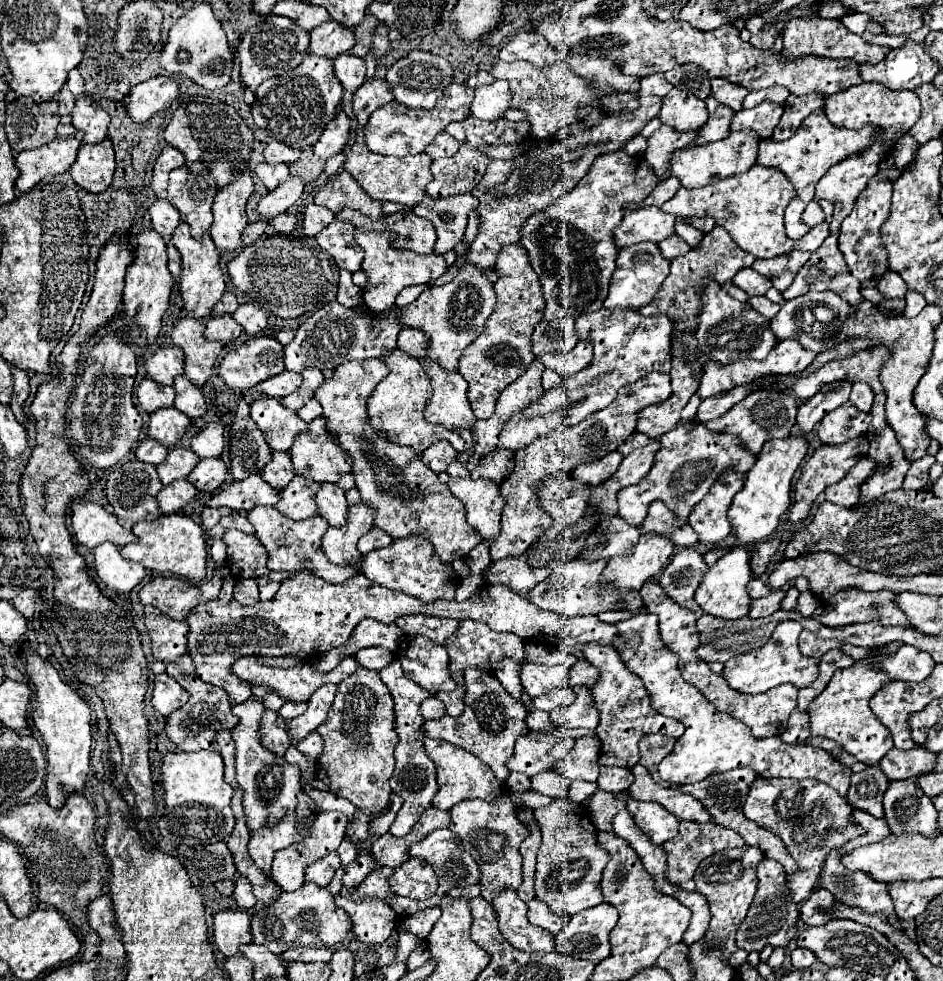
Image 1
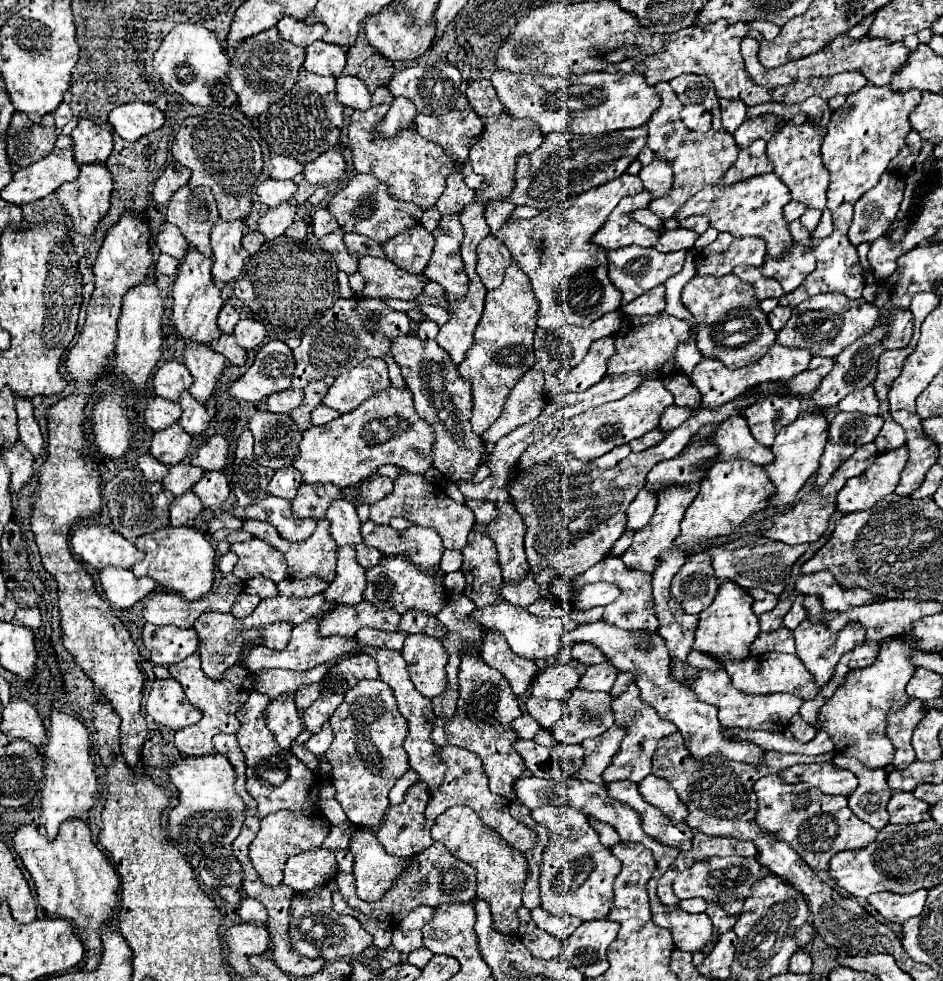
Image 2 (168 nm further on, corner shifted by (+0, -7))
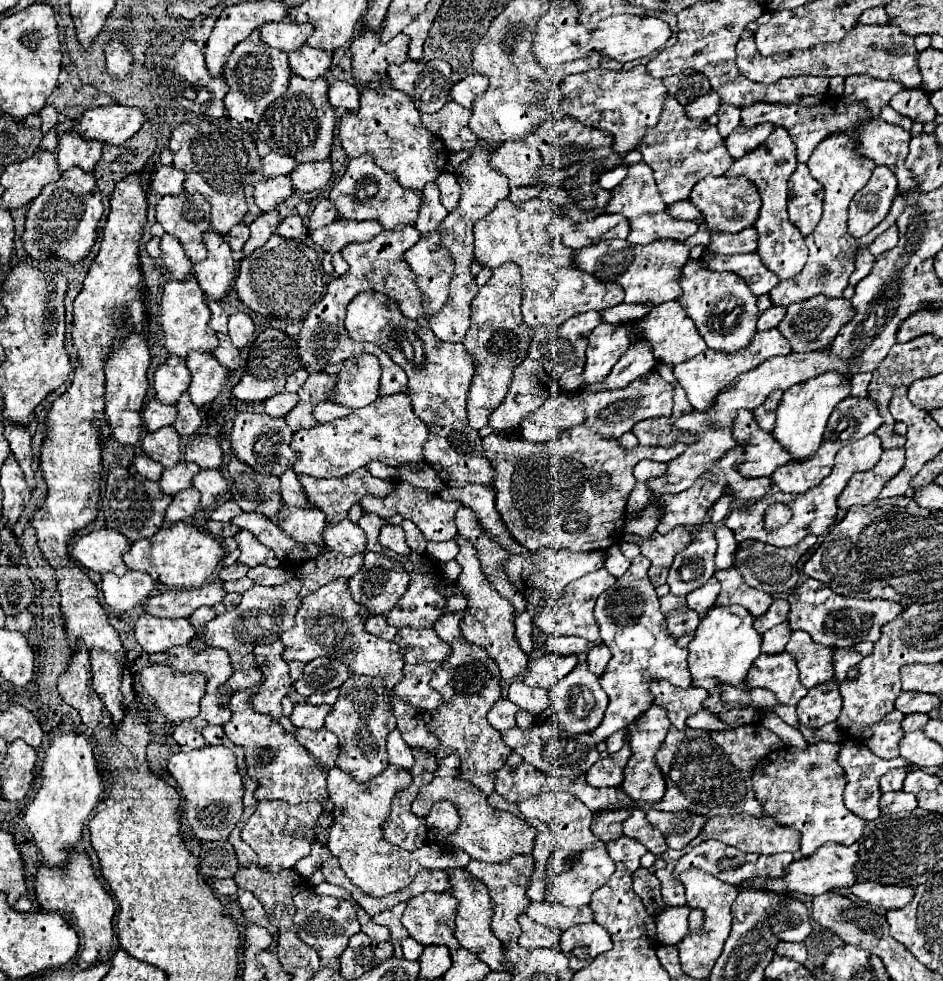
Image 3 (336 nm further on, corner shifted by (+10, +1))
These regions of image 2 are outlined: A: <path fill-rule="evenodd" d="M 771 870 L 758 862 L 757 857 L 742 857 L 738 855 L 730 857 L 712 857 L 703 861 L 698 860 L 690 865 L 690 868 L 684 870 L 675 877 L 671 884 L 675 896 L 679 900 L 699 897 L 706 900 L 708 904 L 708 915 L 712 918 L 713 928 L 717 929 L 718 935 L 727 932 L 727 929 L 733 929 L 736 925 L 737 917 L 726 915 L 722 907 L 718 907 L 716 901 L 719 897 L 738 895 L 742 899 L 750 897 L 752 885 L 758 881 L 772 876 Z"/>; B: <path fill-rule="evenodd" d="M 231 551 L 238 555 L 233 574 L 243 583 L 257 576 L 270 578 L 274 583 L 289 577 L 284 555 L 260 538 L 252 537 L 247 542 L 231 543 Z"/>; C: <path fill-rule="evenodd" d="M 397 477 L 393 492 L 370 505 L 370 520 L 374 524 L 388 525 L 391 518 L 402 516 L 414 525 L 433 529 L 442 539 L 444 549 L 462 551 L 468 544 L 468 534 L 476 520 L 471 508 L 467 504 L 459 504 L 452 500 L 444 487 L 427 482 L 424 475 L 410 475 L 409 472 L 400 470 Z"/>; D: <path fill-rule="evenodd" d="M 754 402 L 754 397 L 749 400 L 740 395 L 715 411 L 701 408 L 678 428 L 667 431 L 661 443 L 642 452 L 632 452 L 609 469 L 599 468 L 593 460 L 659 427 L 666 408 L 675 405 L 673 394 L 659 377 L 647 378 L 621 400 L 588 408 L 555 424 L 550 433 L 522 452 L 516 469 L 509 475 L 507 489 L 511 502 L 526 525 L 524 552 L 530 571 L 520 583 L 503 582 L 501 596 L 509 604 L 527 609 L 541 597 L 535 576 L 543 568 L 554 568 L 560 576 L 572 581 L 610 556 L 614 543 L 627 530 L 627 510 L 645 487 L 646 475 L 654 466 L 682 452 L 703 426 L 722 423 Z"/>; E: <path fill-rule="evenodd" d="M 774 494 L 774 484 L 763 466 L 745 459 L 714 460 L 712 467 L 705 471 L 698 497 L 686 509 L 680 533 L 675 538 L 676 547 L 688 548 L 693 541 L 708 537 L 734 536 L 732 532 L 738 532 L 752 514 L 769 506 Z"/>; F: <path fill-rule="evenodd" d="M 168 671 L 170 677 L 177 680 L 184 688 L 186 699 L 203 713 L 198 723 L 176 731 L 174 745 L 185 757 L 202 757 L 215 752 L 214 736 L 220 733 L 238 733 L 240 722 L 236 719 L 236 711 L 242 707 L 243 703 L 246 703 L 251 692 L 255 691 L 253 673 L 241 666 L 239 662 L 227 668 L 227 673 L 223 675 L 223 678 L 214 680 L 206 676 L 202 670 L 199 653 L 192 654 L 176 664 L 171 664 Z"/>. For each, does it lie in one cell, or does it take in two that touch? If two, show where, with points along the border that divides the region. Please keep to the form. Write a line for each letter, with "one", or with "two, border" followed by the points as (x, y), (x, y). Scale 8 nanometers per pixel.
A: one
B: one
C: one
D: two, border (592, 461), (582, 460), (571, 452), (559, 452), (527, 469), (515, 469)
E: one
F: one

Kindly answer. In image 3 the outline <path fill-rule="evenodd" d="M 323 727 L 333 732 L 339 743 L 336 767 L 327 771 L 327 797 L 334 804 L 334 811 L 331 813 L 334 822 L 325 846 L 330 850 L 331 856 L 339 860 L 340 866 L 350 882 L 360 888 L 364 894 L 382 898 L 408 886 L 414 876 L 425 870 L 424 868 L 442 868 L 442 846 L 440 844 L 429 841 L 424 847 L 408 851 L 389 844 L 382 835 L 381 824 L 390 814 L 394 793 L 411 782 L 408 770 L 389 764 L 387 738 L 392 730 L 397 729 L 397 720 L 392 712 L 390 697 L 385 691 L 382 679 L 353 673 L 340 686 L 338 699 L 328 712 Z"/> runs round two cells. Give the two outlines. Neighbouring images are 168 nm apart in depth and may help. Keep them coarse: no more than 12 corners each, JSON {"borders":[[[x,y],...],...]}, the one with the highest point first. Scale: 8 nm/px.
{"borders":[[[380,677],[340,686],[324,728],[336,767],[367,783],[389,765],[397,729]],[[389,764],[359,783],[327,771],[334,804],[328,843],[352,884],[382,898],[424,868],[442,846],[389,844],[381,824],[408,770]]]}

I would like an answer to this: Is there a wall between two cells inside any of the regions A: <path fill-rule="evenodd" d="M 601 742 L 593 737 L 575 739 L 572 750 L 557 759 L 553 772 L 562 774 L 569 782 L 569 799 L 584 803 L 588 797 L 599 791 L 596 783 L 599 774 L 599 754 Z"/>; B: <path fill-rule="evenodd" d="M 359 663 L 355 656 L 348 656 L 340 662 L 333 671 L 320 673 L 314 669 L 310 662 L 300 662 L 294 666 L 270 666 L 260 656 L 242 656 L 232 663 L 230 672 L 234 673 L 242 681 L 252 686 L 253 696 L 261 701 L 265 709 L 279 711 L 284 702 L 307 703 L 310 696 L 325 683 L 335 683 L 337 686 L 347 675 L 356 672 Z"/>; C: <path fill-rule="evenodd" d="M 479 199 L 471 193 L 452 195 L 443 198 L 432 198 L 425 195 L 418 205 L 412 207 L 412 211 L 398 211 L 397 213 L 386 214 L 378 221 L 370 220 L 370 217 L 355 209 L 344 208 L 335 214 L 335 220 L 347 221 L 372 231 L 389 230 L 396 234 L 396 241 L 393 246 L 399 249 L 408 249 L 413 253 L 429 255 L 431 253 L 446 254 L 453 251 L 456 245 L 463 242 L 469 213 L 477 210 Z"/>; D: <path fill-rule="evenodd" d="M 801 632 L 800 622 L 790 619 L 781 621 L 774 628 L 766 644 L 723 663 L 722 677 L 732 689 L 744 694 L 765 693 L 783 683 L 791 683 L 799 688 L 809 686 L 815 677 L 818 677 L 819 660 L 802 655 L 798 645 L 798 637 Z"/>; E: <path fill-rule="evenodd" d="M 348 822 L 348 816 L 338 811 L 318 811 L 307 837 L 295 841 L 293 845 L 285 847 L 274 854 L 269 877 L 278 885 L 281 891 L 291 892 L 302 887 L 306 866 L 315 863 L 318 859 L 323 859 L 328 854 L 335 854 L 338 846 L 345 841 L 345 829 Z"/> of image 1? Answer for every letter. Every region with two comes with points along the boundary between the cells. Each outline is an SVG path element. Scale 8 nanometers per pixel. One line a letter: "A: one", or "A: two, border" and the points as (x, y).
A: two, border (568, 781), (580, 779), (595, 782)
B: two, border (251, 685), (255, 684), (272, 689), (284, 701)
C: two, border (412, 210), (416, 215), (426, 218), (433, 225), (436, 234), (435, 252)
D: one
E: one

